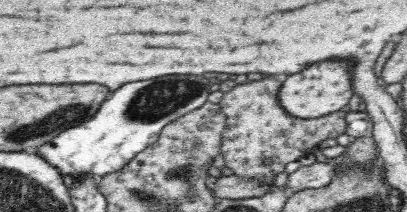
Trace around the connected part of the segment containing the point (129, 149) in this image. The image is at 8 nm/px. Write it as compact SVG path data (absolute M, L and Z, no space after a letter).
M161 77L153 81L135 81L121 85L99 106L91 119L81 125L56 133L53 139L41 147L26 151L43 154L46 161L57 167L69 181L93 173L95 177L117 172L128 165L138 153L154 144L162 129L207 103L211 93L211 81L205 77Z

